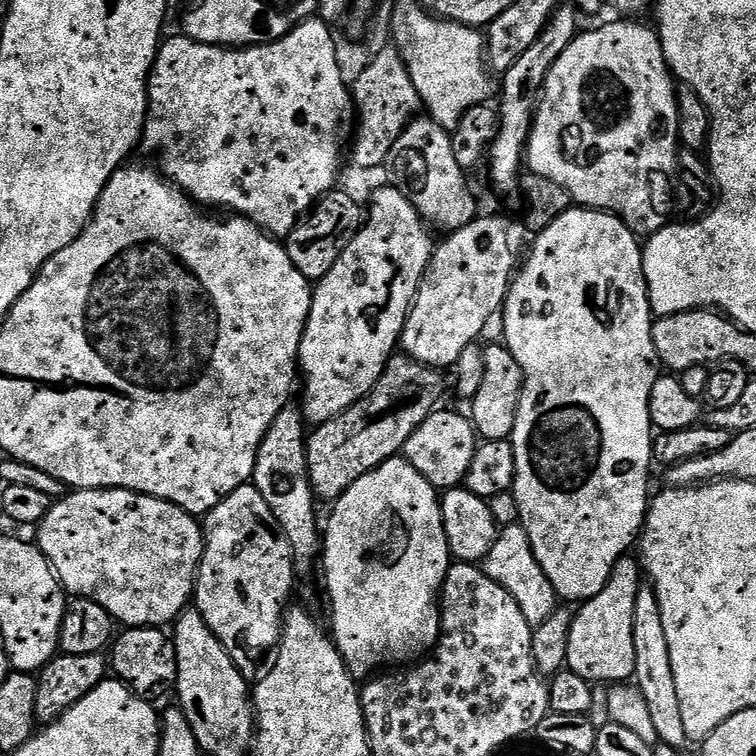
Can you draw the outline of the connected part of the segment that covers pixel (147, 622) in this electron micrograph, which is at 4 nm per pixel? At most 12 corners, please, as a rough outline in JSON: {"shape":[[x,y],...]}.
{"shape":[[125,488],[72,490],[38,547],[129,628],[193,599],[204,529]]}

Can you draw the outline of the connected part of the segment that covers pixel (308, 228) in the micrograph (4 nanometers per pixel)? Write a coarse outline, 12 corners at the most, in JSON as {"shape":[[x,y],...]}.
{"shape":[[333,190],[286,238],[309,282],[334,270],[366,219]]}

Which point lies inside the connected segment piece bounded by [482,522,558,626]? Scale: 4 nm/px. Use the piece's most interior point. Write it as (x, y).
(510, 562)

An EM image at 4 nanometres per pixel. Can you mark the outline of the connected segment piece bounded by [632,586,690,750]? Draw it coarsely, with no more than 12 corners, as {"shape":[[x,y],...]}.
{"shape":[[656,592],[634,598],[634,687],[659,743],[690,744]]}

